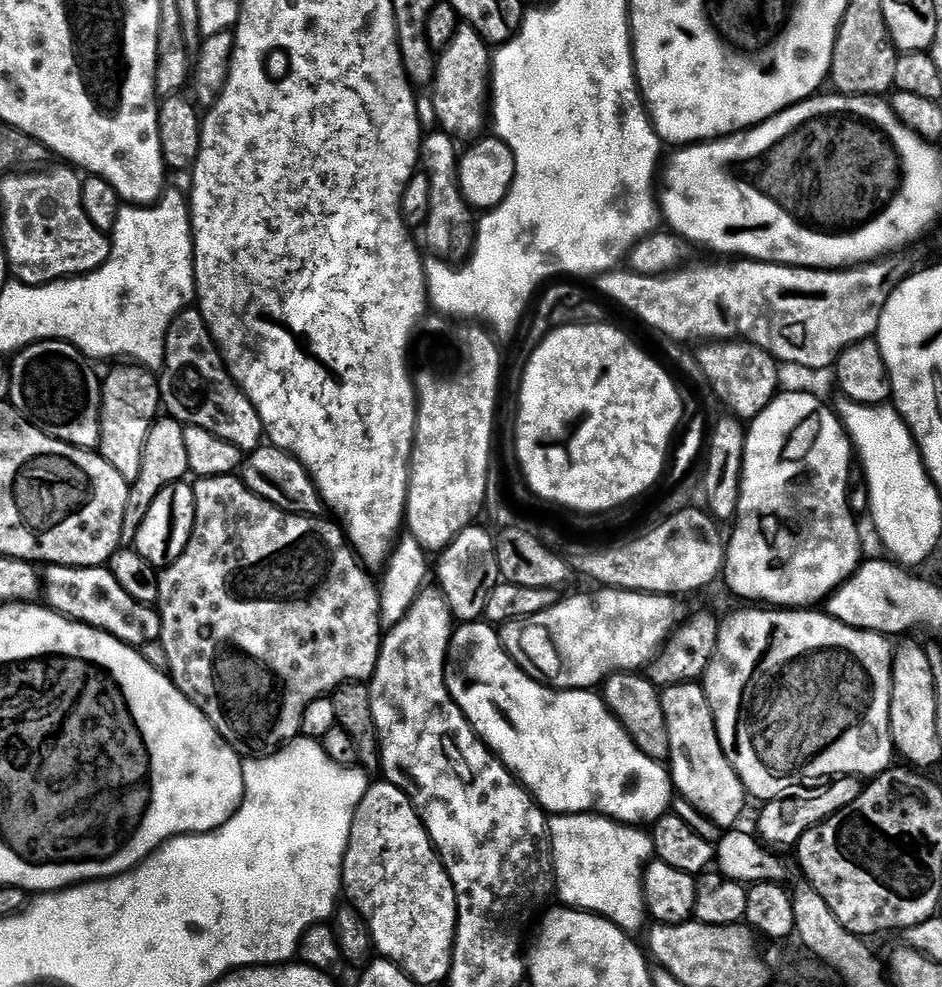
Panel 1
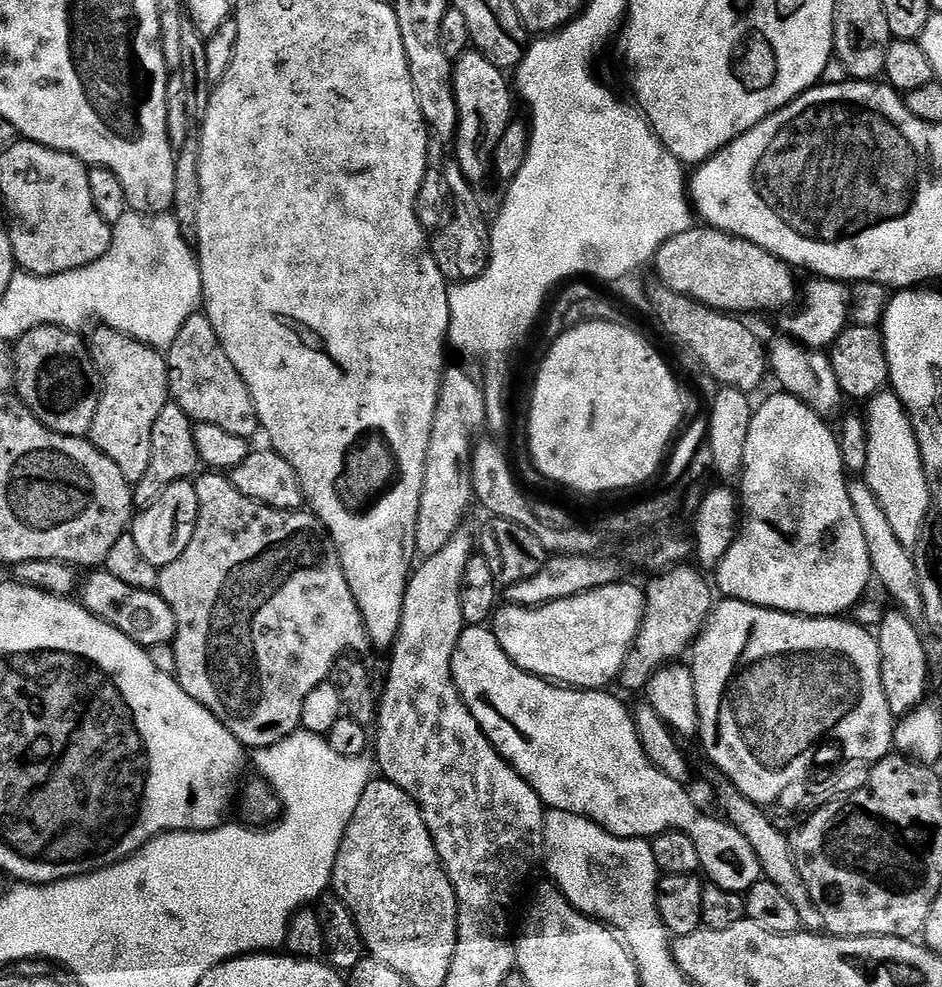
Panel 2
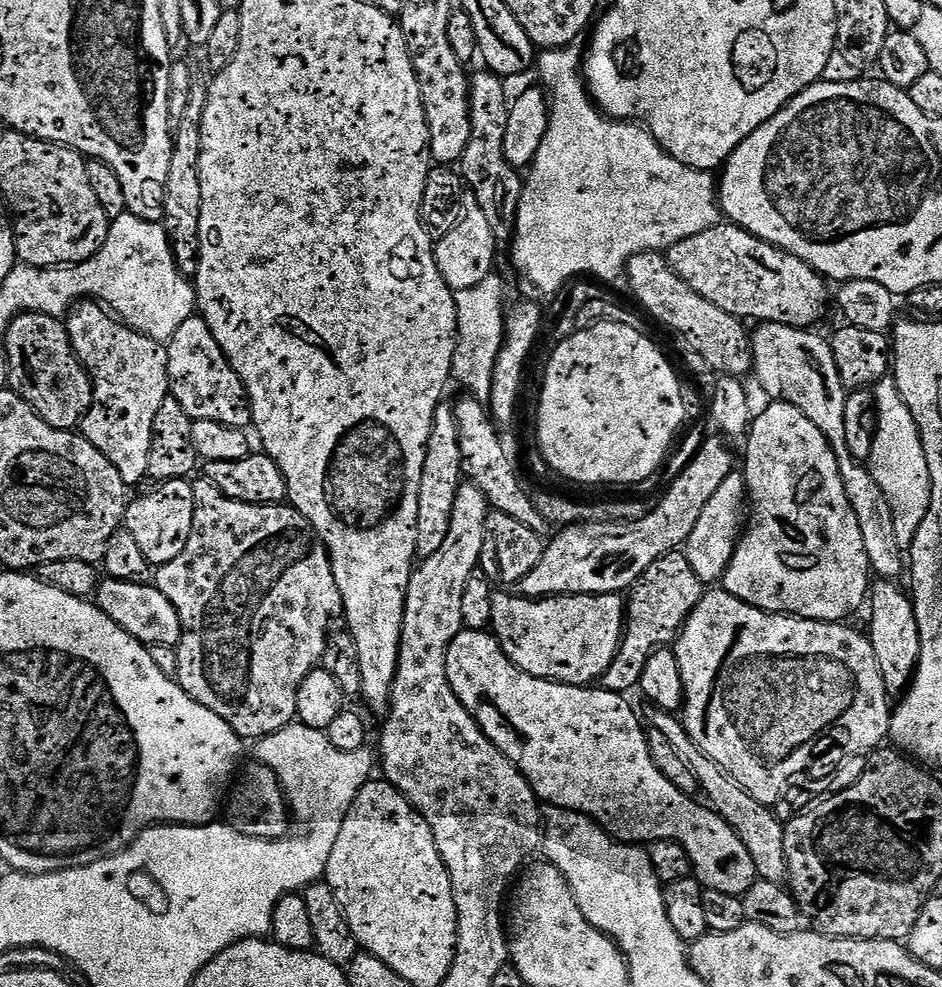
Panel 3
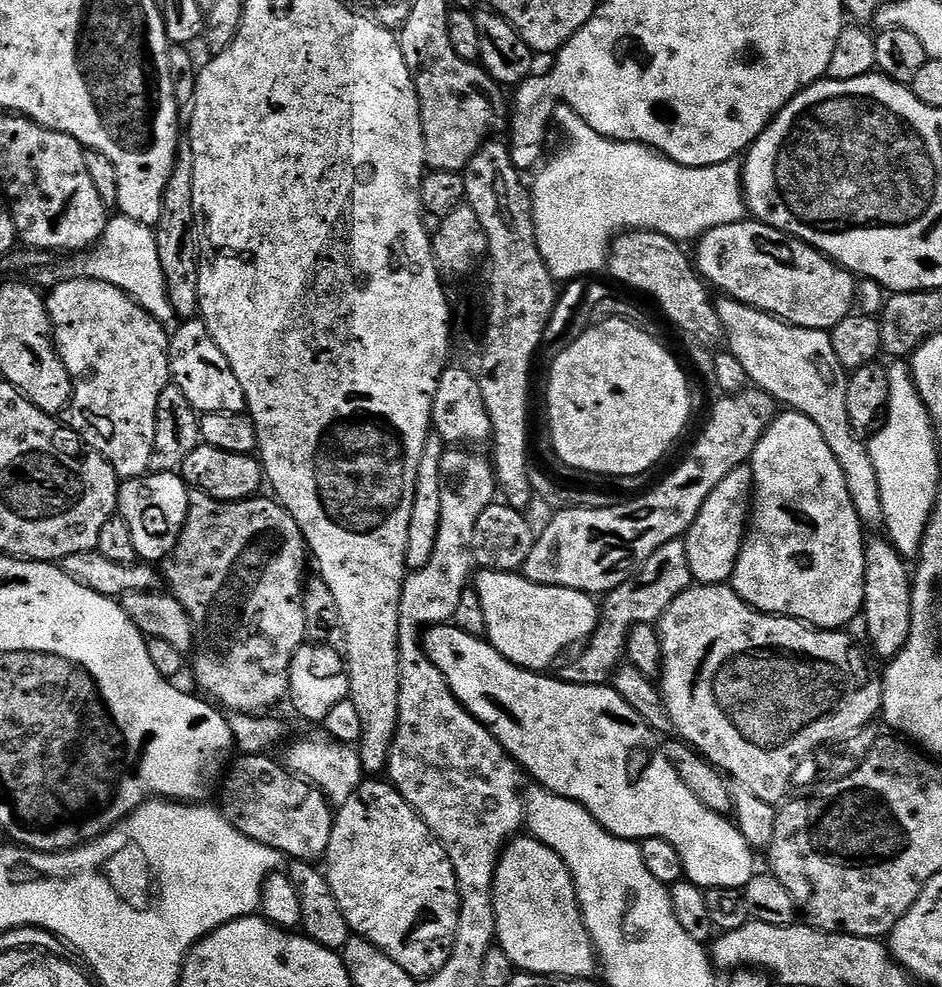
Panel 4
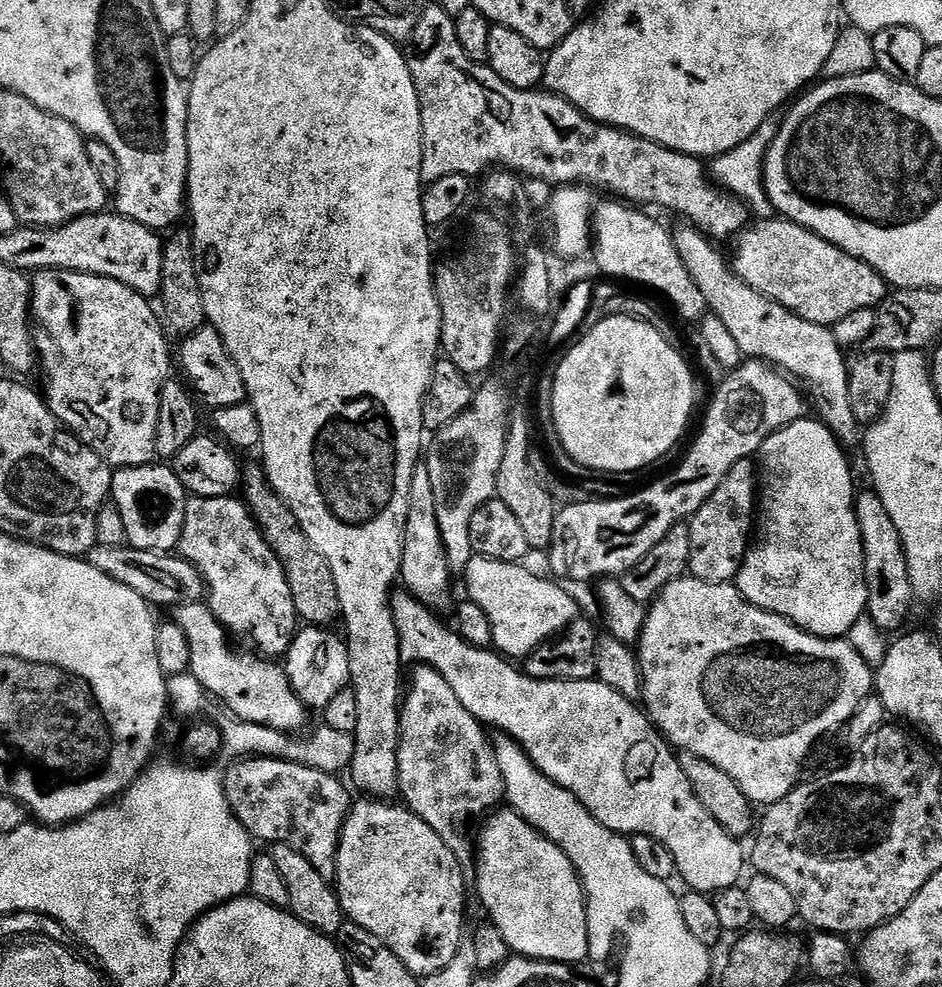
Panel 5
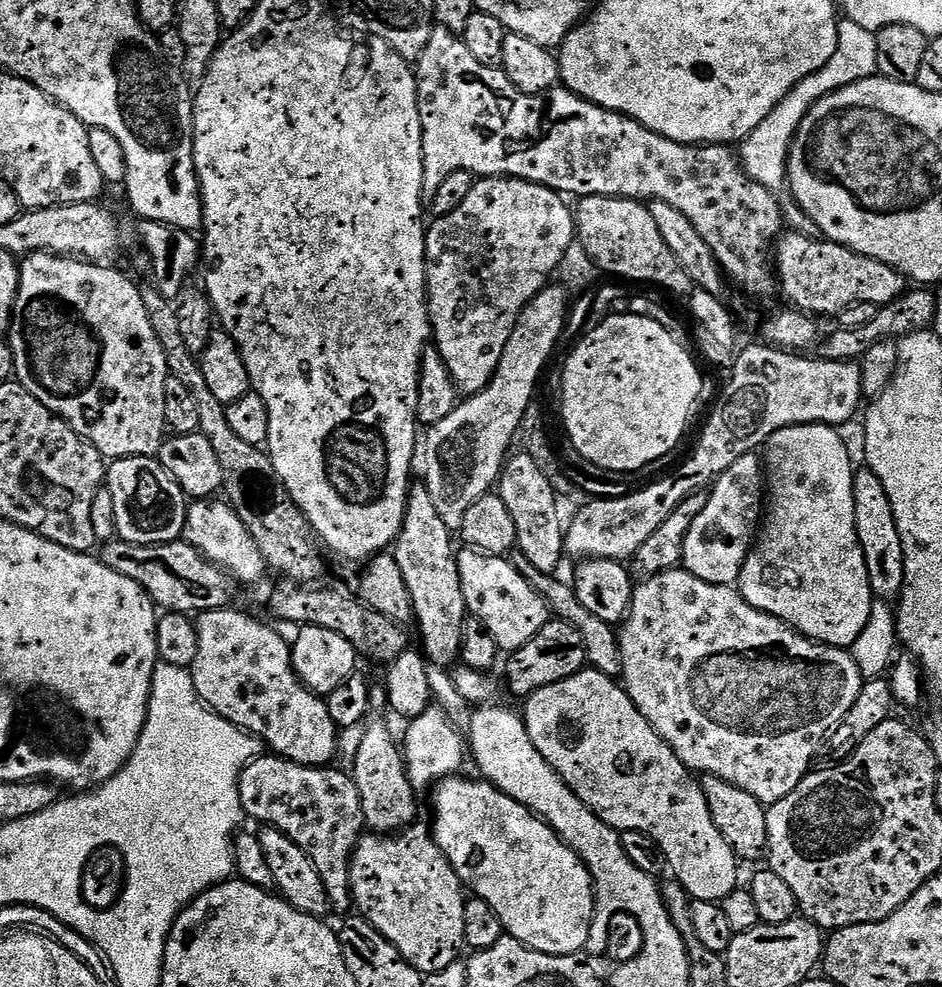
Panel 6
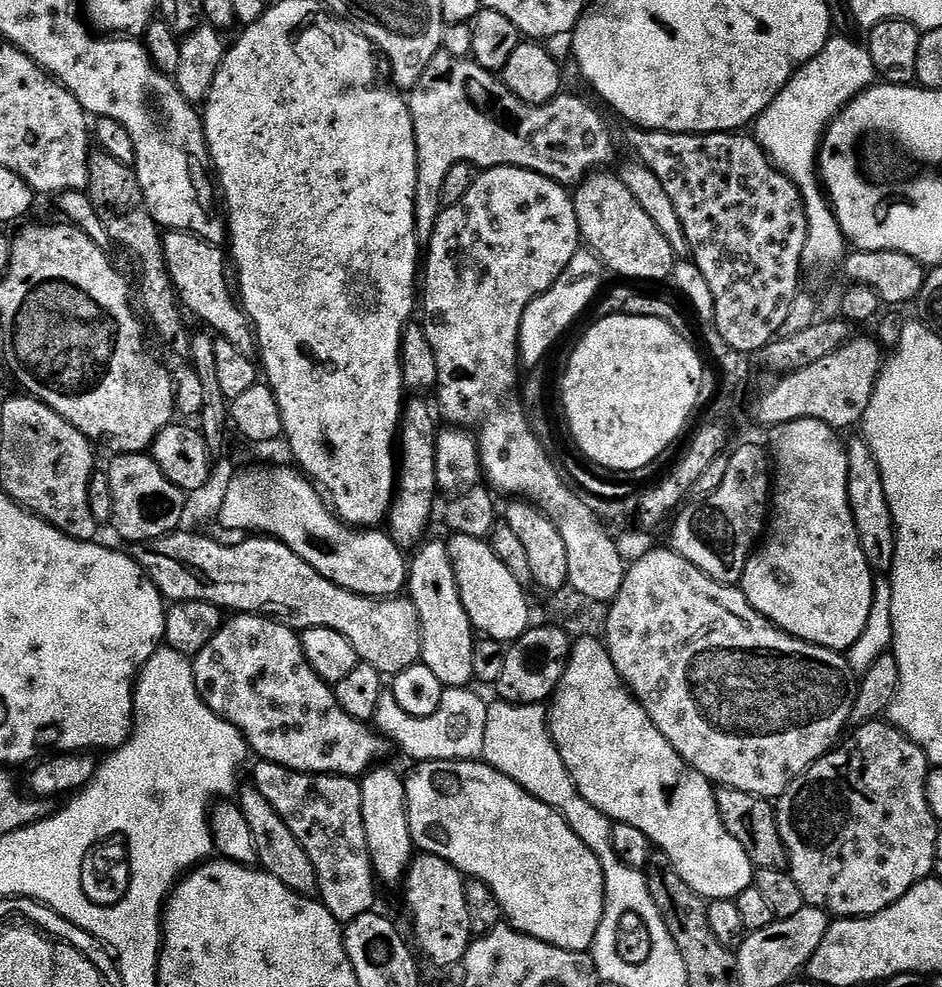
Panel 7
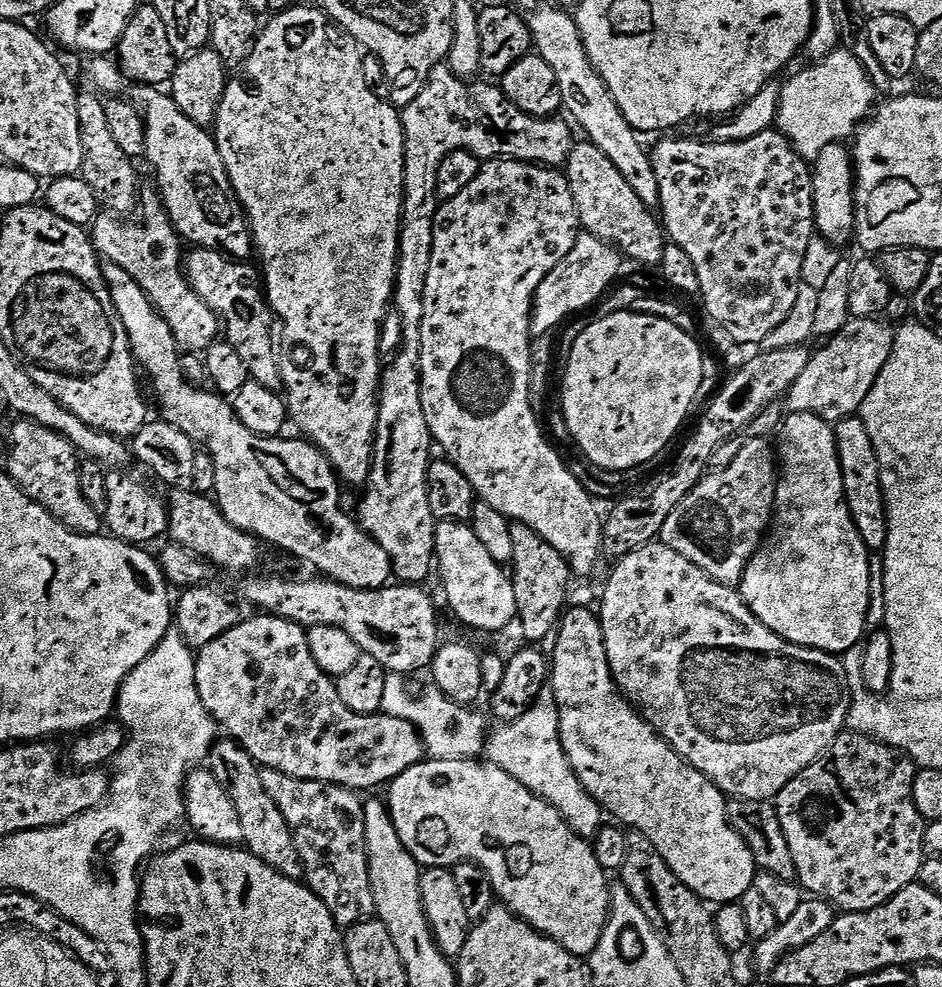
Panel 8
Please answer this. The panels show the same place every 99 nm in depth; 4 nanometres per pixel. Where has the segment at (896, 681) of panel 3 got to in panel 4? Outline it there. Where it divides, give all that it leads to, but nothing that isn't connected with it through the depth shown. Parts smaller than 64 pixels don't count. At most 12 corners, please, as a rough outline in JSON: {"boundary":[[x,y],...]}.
{"boundary":[[887,538],[864,550],[862,621],[883,658],[910,638],[912,582]]}

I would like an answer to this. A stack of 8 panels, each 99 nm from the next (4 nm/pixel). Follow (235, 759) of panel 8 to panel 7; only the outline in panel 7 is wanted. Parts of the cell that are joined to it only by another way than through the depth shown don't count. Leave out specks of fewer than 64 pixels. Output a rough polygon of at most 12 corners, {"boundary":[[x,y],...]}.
{"boundary":[[251,782],[240,813],[259,867],[299,896],[316,892],[306,850]]}

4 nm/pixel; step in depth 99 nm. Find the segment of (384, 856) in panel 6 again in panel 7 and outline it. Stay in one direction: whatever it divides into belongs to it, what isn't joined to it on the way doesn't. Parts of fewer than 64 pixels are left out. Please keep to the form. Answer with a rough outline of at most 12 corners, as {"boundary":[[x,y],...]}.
{"boundary":[[420,854],[402,881],[414,944],[440,968],[474,939],[465,877]]}

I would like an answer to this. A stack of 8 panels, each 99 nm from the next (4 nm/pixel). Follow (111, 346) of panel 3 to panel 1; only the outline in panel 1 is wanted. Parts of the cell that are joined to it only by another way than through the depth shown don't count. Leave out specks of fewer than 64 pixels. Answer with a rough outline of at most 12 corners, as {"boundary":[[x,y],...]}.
{"boundary":[[135,362],[102,380],[98,451],[124,480],[162,401]]}

